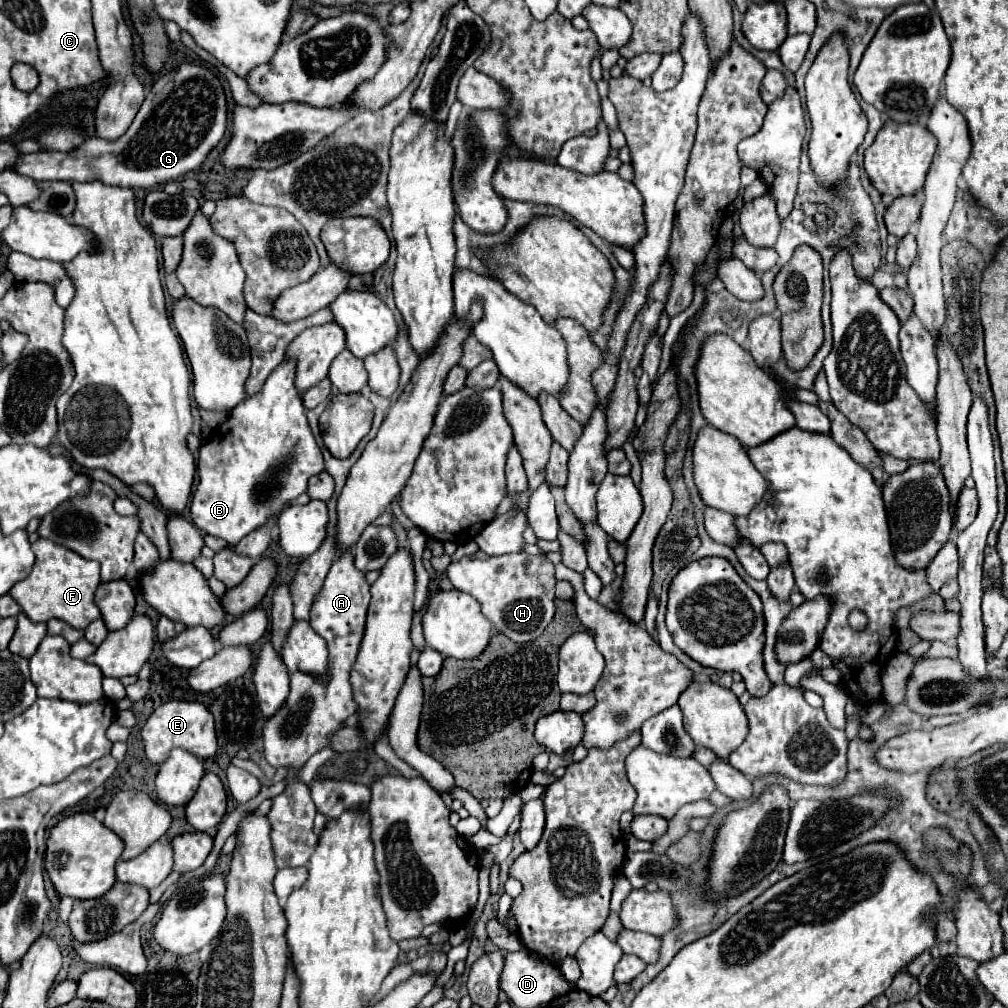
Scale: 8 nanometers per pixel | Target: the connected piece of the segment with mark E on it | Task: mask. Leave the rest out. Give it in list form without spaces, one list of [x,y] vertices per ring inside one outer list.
[[[167,701],[159,705],[151,717],[147,719],[145,727],[141,729],[141,737],[145,743],[145,755],[151,763],[161,765],[167,761],[171,749],[179,747],[189,753],[193,753],[199,759],[207,759],[215,755],[217,751],[217,735],[215,725],[209,709],[201,703],[189,703],[189,701]]]

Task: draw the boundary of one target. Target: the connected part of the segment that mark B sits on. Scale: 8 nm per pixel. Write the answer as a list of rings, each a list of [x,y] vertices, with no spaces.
[[[291,357],[283,359],[261,391],[237,405],[199,451],[199,485],[191,499],[191,517],[203,535],[225,539],[229,547],[269,521],[277,523],[289,501],[307,491],[309,477],[325,469],[305,417],[301,391],[295,387],[295,365],[297,361]]]

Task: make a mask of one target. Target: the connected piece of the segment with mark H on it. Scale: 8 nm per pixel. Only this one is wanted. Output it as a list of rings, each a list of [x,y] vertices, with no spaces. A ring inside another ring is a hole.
[[[479,551],[471,557],[463,557],[457,563],[451,563],[447,567],[447,579],[455,585],[455,589],[475,597],[483,607],[483,615],[493,623],[493,627],[515,643],[535,641],[553,621],[557,579],[555,565],[547,559],[547,555],[529,555],[521,551],[487,557]]]

